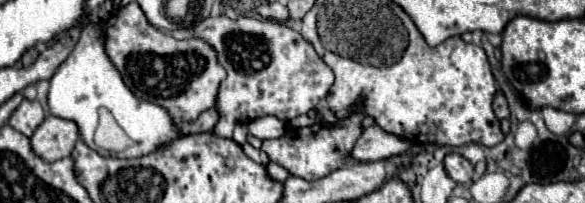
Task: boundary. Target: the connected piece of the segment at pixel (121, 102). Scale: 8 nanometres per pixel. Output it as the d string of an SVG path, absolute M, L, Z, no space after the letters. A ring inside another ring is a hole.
M90 23L90 25L86 25L82 29L80 41L76 43L74 51L70 53L70 57L52 75L50 91L48 91L48 109L56 117L74 121L78 125L80 137L86 141L86 145L90 145L92 149L96 149L100 155L106 155L106 157L108 155L110 157L124 157L124 159L142 157L142 155L146 155L150 151L156 151L162 143L166 143L166 141L180 135L178 127L172 123L172 119L168 117L168 111L164 107L154 105L150 101L136 99L132 95L132 91L124 85L120 73L116 71L116 67L112 65L112 61L108 59L108 55L104 51L102 31L94 23ZM100 107L106 107L108 111L112 111L118 125L132 139L132 147L128 147L128 149L124 149L120 153L104 151L104 149L96 147L92 137L94 137L94 129L98 125L98 109Z

